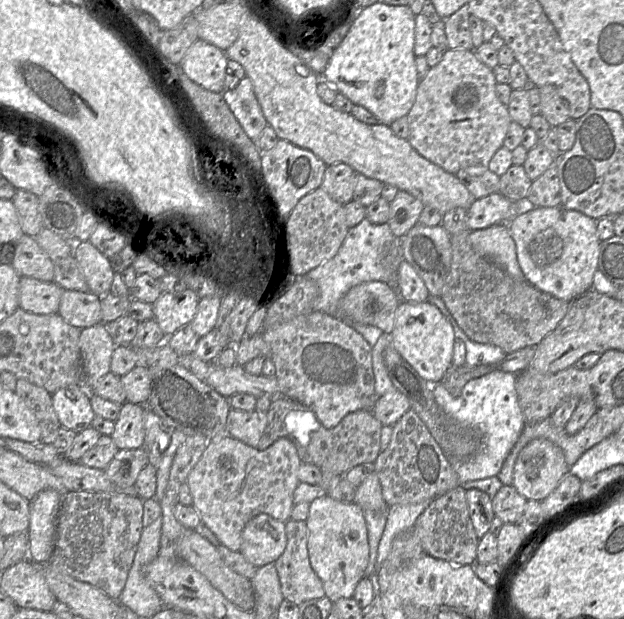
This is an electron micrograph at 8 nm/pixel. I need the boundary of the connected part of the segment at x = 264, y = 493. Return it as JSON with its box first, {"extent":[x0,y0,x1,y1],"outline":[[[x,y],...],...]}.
{"extent":[187,434,301,551],"outline":[[[225,434],[211,440],[187,477],[192,505],[202,525],[215,534],[220,544],[239,551],[242,531],[253,517],[267,514],[284,523],[290,520],[301,463],[294,443],[287,438],[279,438],[261,451]]]}

